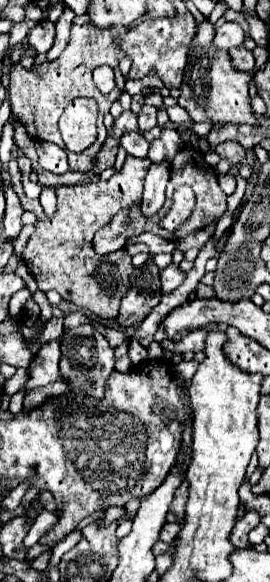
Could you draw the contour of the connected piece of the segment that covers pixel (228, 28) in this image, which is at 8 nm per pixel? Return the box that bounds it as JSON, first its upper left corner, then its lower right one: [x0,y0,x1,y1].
[214,22,244,52]

